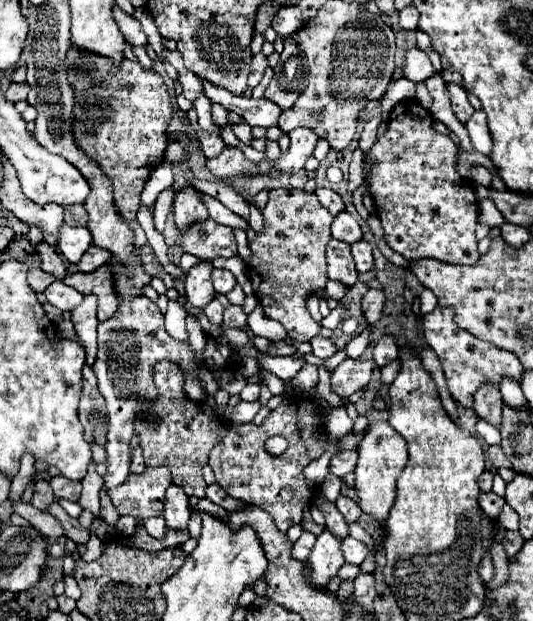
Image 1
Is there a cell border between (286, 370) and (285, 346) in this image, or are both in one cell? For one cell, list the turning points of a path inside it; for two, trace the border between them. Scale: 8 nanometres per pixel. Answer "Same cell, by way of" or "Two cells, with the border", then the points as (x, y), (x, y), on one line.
Two cells, with the border (267, 353), (269, 355), (272, 355), (273, 357), (286, 357), (295, 355)

